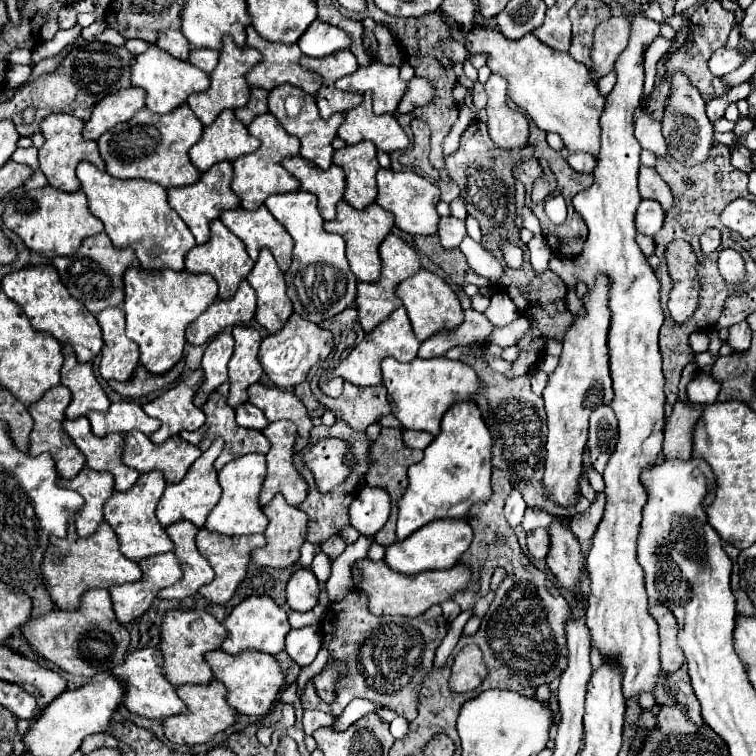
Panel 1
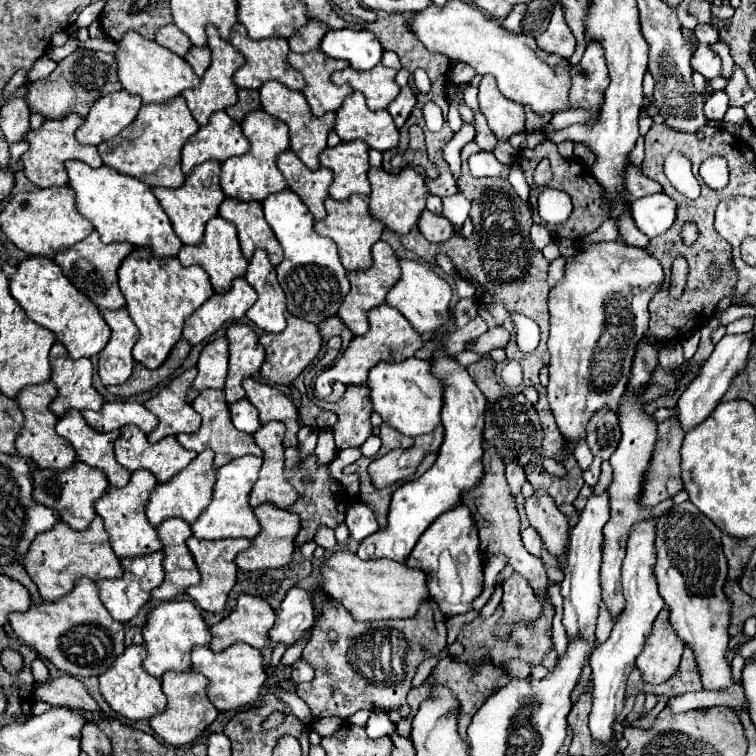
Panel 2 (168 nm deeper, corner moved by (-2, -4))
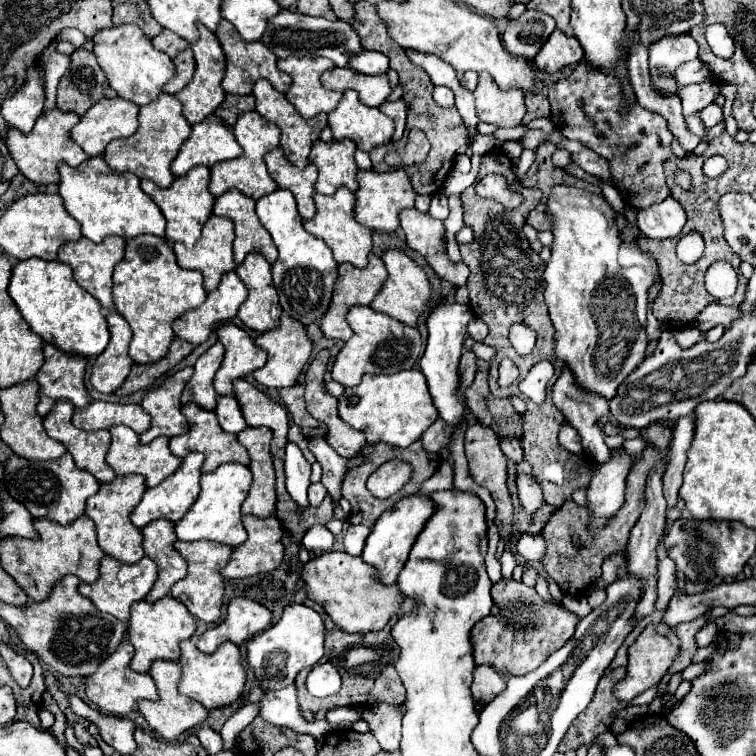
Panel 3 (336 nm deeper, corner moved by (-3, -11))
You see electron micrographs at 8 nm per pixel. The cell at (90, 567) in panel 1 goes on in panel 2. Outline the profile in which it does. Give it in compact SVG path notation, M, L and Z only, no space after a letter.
M95 515L89 529L83 531L73 531L69 525L59 521L51 531L41 533L33 545L29 545L29 553L23 557L23 565L45 601L57 601L59 597L67 595L79 577L101 581L121 577L123 573L123 567L109 545L109 537L99 515Z

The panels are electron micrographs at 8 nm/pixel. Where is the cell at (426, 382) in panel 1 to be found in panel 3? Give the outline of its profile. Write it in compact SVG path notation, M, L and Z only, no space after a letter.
M416 368L390 376L366 374L358 386L346 388L346 394L338 400L338 410L352 428L366 434L368 442L376 444L384 440L398 448L408 448L438 418L438 412L430 400L426 378Z

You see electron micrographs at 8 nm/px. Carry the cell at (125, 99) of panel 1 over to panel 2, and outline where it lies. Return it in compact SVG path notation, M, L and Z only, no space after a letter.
M127 91L109 93L99 97L85 117L83 125L77 129L75 139L83 145L99 145L115 137L121 129L133 123L141 107L141 97Z

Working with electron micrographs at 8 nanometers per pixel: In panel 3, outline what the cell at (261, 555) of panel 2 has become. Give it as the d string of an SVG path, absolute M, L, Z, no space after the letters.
M244 516L242 524L248 532L248 540L240 544L232 560L224 566L224 578L248 578L262 572L276 570L284 560L282 524L276 516Z

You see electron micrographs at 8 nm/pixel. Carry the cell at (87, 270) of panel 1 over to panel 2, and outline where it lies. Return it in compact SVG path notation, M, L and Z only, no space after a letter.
M93 231L89 237L85 237L77 245L71 245L69 249L61 249L61 253L57 253L55 261L57 261L57 265L61 265L65 277L81 293L85 293L99 309L121 309L125 305L125 299L123 299L123 293L117 283L117 269L119 269L121 261L131 253L131 249L133 249L133 245L129 245L129 243L105 245L105 243L101 243L99 233Z

